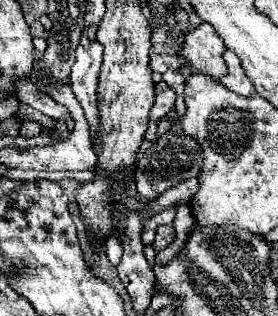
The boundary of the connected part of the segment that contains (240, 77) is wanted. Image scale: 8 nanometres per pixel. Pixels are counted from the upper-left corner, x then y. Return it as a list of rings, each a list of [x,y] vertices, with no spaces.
[[[229,49],[223,53],[225,57],[225,65],[227,65],[227,75],[223,77],[223,81],[219,81],[223,87],[227,87],[229,91],[243,95],[243,97],[253,97],[255,95],[255,87],[251,83],[251,79],[245,75],[241,61],[235,53],[231,53]]]

